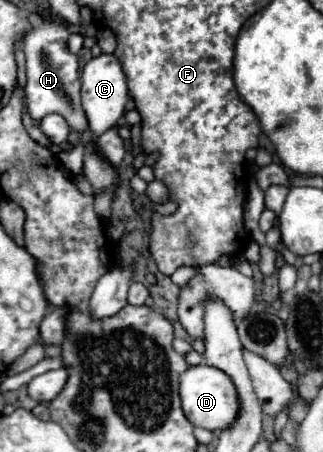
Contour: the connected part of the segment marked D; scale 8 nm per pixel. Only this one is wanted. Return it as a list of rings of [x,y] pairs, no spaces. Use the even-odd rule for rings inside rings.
[[[204,363],[188,367],[180,375],[180,399],[182,399],[182,409],[186,419],[202,429],[222,431],[230,427],[230,423],[234,423],[238,415],[238,395],[232,379],[226,373],[218,371],[216,367],[208,367]]]

